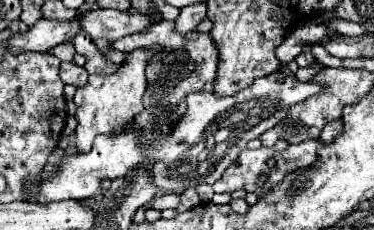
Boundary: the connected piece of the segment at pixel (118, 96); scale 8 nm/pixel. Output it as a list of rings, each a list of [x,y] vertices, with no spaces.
[[[135,51],[129,55],[129,59],[121,65],[121,69],[115,75],[89,77],[87,85],[77,89],[75,93],[75,105],[77,105],[77,129],[75,129],[75,147],[77,153],[89,153],[93,139],[97,135],[119,135],[141,111],[143,111],[143,93],[147,87],[145,81],[145,65],[151,59],[151,51]]]

